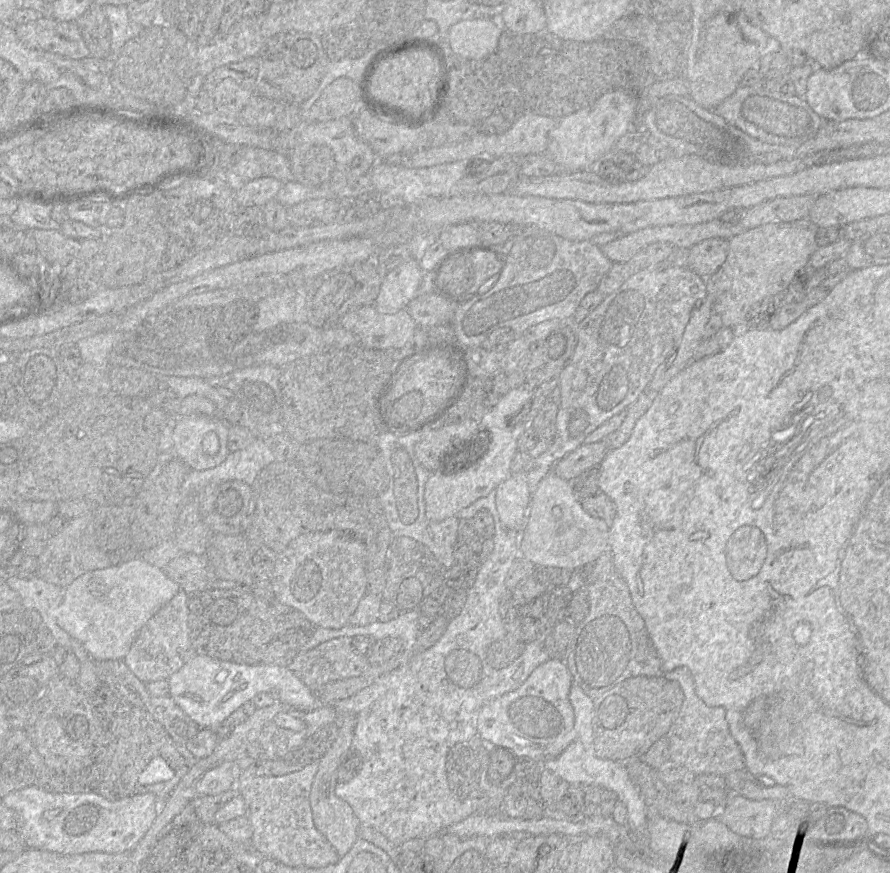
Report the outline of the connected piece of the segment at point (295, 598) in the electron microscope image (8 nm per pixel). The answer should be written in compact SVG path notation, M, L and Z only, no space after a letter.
M352 533L302 534L276 556L271 583L276 600L304 614L313 625L340 629L349 624L360 600L367 594L365 547Z

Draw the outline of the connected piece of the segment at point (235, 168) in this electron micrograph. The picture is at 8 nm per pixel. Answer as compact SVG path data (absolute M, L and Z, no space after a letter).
M240 147L233 164L226 169L250 180L260 177L274 177L282 183L294 180L286 153L258 147Z

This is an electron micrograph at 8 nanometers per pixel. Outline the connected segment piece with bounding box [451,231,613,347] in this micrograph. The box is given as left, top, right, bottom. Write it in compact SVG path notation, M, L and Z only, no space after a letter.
M539 231L537 234L532 234L527 237L516 237L515 242L508 255L506 255L506 265L499 277L499 279L492 284L485 292L475 295L467 302L457 305L454 316L451 320L452 327L454 328L455 337L459 342L467 347L481 347L482 343L487 337L496 329L507 327L515 332L517 338L530 327L539 324L541 322L552 319L565 319L573 317L576 309L578 308L581 300L590 292L597 290L597 287L603 278L603 276L609 271L612 266L612 262L603 254L601 248L595 244L587 241L571 241L559 237L548 231Z

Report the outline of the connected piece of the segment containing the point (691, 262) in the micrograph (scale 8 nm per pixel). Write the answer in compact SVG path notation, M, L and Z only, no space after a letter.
M707 239L689 249L687 267L703 279L716 273L727 258L729 241Z

